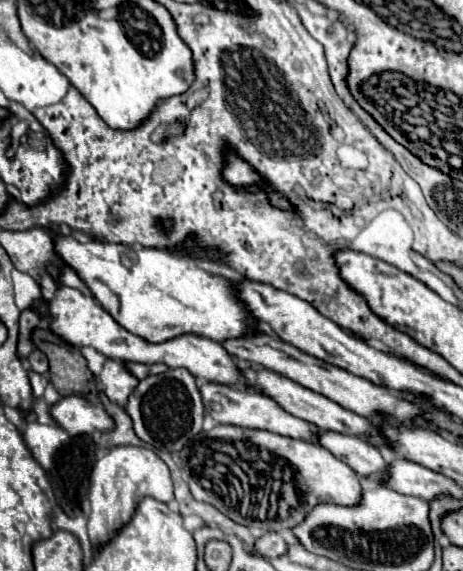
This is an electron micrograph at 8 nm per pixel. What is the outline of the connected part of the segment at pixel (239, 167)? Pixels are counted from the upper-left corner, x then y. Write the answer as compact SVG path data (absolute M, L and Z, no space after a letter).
M229 150L229 154L227 154L223 176L229 184L241 186L241 188L243 186L253 186L253 184L259 182L259 174L245 160L241 160L233 150Z

